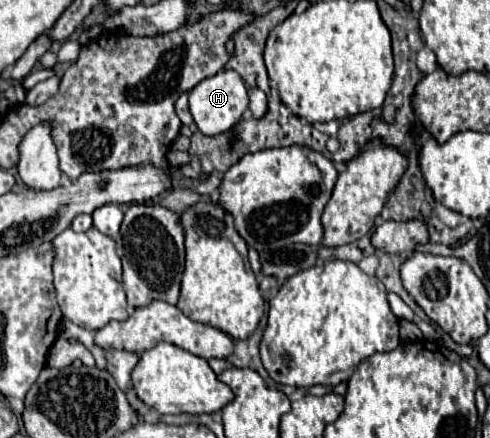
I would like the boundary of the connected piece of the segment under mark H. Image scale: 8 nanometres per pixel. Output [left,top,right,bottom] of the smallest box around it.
[190,69,248,135]

